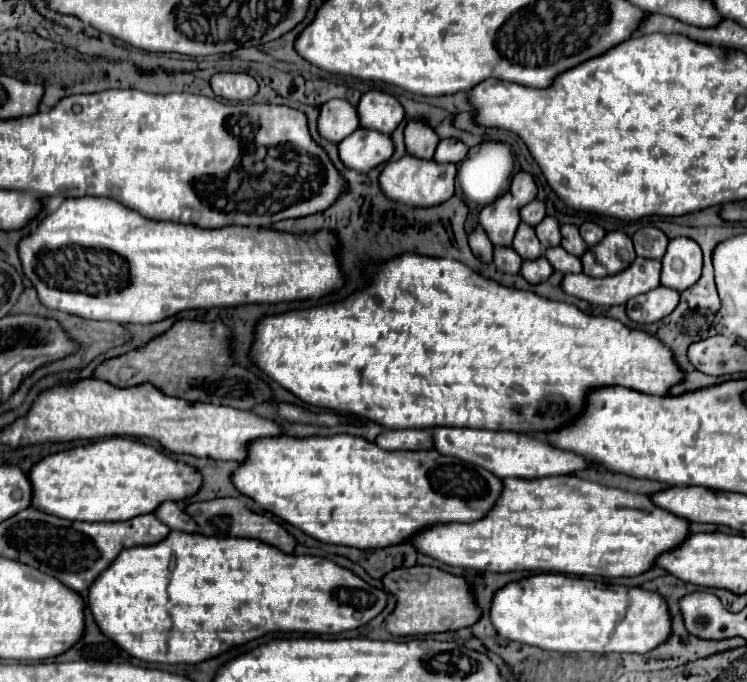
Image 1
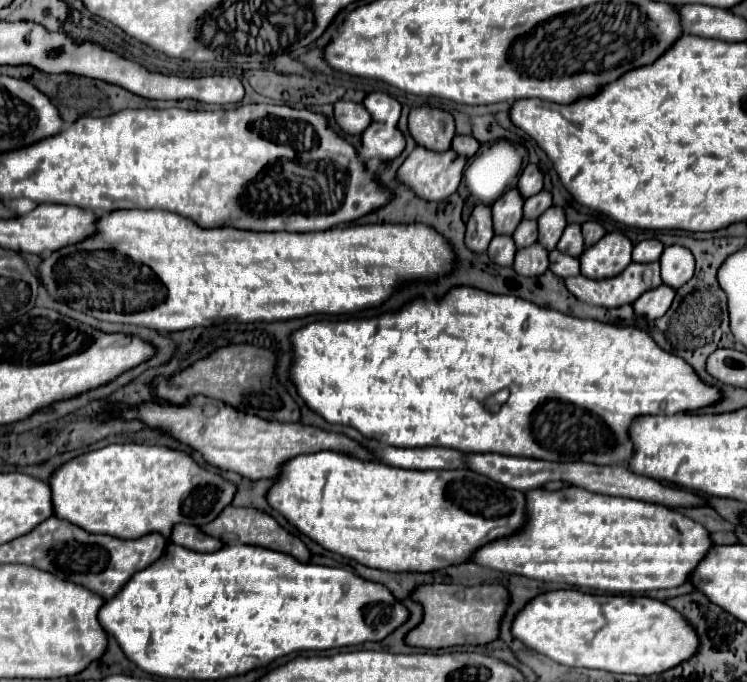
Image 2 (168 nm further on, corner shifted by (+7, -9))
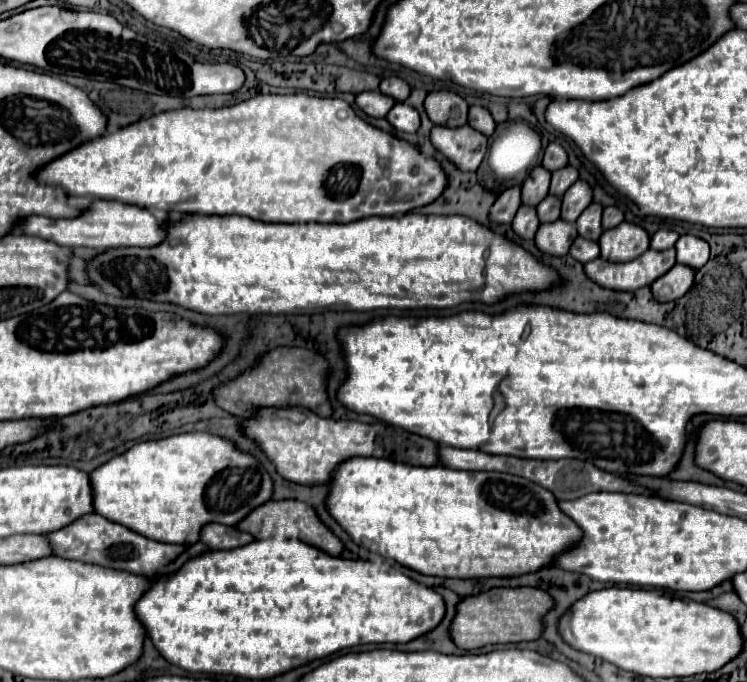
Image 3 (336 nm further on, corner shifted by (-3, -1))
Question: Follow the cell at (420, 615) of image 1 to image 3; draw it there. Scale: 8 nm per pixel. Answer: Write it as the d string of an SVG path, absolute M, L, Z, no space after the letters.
M493 587L489 591L463 597L449 625L451 641L463 649L479 649L483 645L503 645L531 641L541 635L541 617L551 609L553 599L535 587Z

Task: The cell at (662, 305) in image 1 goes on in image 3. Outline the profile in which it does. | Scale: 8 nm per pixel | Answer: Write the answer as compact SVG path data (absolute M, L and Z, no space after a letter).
M675 265L671 271L667 271L667 275L659 277L651 285L651 293L659 303L675 301L689 291L689 287L693 285L693 275L695 273L691 273L687 267Z

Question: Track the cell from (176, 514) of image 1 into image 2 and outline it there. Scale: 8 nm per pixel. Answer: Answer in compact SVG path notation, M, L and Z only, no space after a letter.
M175 525L173 533L171 533L171 541L181 547L187 547L191 551L199 551L199 553L213 553L223 547L223 543L219 539L205 535L195 525Z

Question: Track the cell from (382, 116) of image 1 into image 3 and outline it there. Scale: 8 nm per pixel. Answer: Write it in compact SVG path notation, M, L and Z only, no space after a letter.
M389 77L389 79L383 79L381 81L381 85L379 85L379 91L383 93L383 95L389 95L389 97L393 97L395 101L399 101L399 103L403 103L407 97L409 97L409 85L403 81L403 79L399 79L399 77Z

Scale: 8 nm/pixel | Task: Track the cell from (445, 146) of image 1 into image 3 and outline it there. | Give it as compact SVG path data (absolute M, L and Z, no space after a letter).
M471 107L471 109L469 109L469 125L471 125L475 131L483 133L485 137L491 137L491 135L493 135L493 129L495 129L493 117L491 117L489 111L483 109L483 107Z

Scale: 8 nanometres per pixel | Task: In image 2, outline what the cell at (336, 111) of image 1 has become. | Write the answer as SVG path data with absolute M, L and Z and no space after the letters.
M337 101L335 103L335 121L341 125L343 131L347 131L351 135L359 135L361 131L365 131L365 127L369 127L371 115L361 103Z

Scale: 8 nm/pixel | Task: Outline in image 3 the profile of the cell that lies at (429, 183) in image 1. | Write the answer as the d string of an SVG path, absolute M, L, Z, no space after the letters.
M469 125L457 129L433 127L431 143L459 171L475 171L481 165L487 151L487 137L479 131L475 133L475 129L471 129Z

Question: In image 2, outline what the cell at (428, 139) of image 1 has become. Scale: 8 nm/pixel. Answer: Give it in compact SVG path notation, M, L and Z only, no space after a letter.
M413 107L409 113L409 131L417 145L431 151L447 151L455 137L455 121L447 111L431 111L439 107Z

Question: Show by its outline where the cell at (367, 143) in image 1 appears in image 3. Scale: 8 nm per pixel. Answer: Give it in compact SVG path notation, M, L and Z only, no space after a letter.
M395 103L395 107L387 113L387 121L395 131L411 135L419 129L419 113L407 103Z

